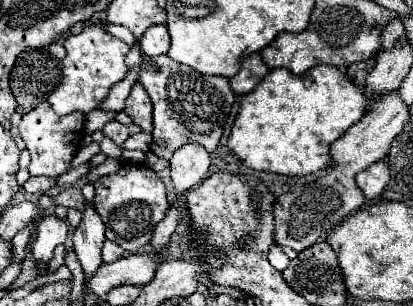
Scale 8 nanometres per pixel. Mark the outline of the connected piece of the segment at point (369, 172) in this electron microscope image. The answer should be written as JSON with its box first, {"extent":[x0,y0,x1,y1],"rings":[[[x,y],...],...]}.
{"extent":[356,161,390,199],"rings":[[[378,161],[356,175],[356,185],[360,187],[366,199],[378,199],[388,181],[390,181],[390,171],[384,161]]]}

